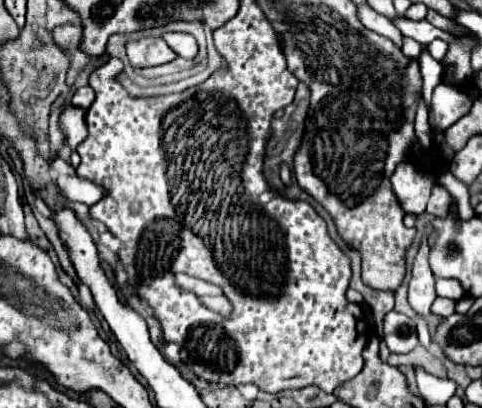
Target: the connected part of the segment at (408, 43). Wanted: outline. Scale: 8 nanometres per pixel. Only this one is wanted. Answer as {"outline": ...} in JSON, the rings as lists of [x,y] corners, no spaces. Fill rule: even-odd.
{"outline":[[[405,38],[405,40],[403,40],[403,54],[405,54],[409,60],[419,62],[419,56],[421,56],[421,44],[415,42],[413,38]]]}

